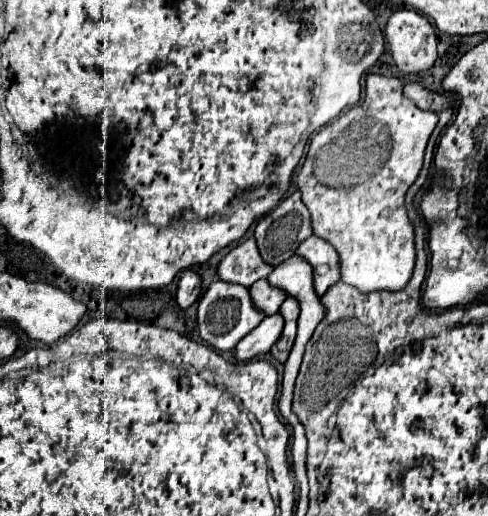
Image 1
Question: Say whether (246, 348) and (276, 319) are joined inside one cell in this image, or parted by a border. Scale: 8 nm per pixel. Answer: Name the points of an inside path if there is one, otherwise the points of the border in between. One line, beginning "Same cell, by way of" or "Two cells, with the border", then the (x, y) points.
Same cell, by way of (246, 346)

